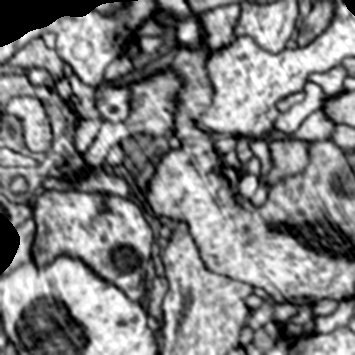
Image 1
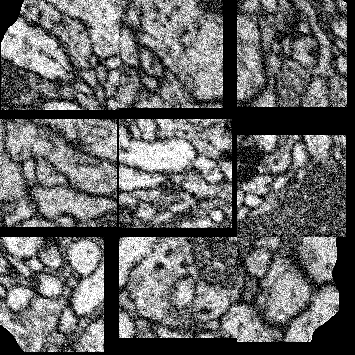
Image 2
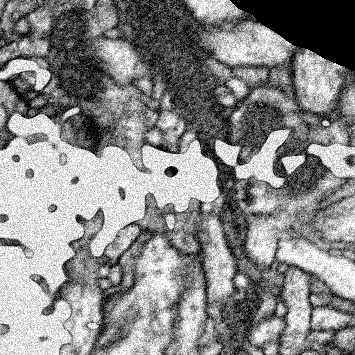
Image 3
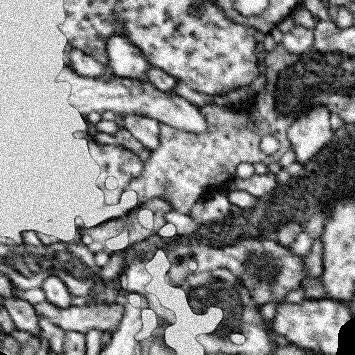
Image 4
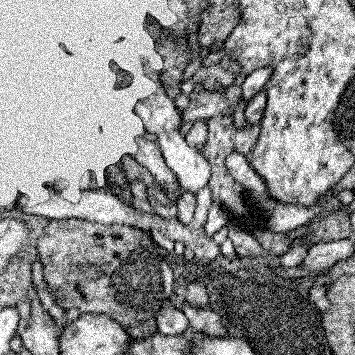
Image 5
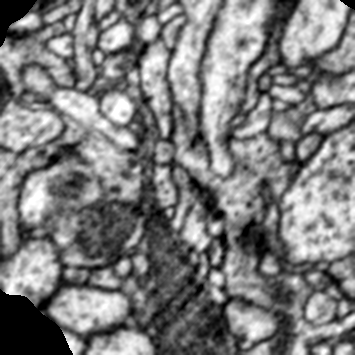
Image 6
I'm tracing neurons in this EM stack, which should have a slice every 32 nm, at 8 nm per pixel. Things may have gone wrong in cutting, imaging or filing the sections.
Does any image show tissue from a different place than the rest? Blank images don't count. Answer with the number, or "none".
1

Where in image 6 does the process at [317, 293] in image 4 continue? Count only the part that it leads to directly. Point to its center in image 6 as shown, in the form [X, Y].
[71, 275]

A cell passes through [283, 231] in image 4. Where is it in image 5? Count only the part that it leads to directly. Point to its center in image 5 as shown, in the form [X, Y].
[198, 296]

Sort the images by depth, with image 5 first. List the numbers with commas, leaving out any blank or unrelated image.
5, 2, 6, 3, 4

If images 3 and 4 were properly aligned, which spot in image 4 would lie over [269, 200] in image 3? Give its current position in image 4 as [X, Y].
[181, 278]

